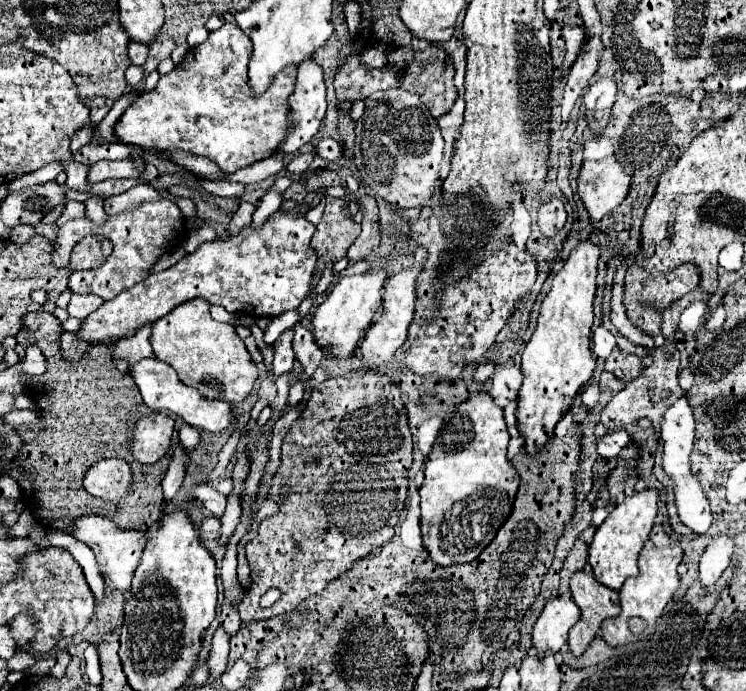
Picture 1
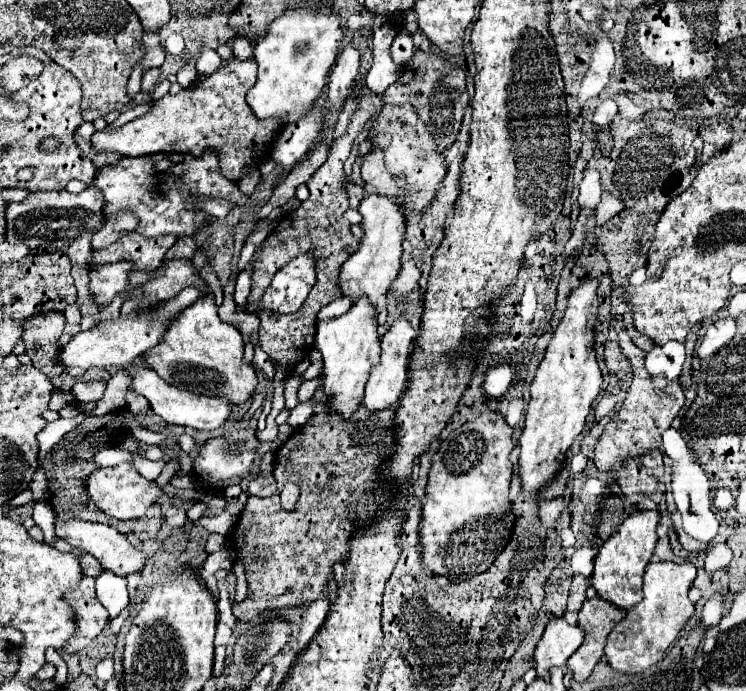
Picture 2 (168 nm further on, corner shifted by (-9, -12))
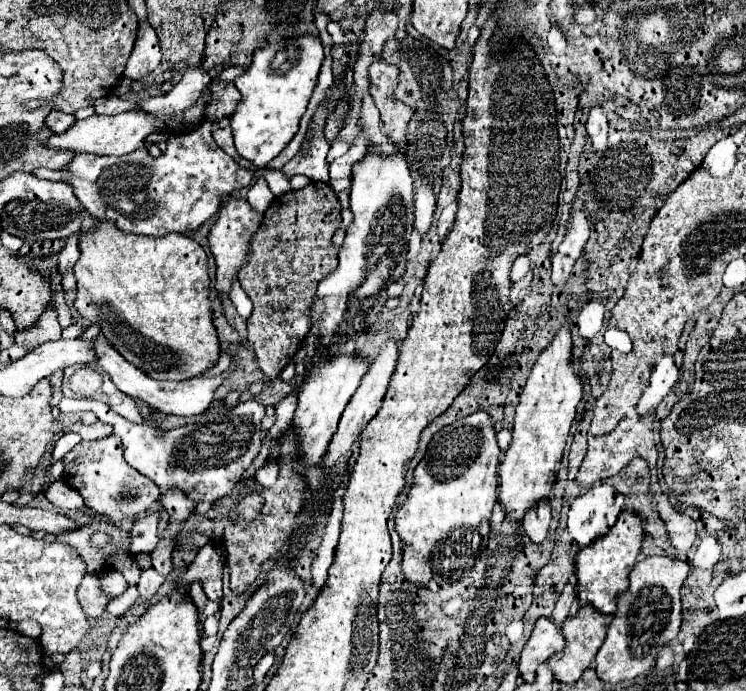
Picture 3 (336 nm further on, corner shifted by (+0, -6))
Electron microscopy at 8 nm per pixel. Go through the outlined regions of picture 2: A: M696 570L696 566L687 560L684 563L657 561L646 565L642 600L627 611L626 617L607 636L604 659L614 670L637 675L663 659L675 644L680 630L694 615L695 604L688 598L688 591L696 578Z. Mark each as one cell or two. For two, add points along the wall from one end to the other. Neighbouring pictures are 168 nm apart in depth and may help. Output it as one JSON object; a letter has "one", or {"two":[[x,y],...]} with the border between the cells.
{"A":"one"}

